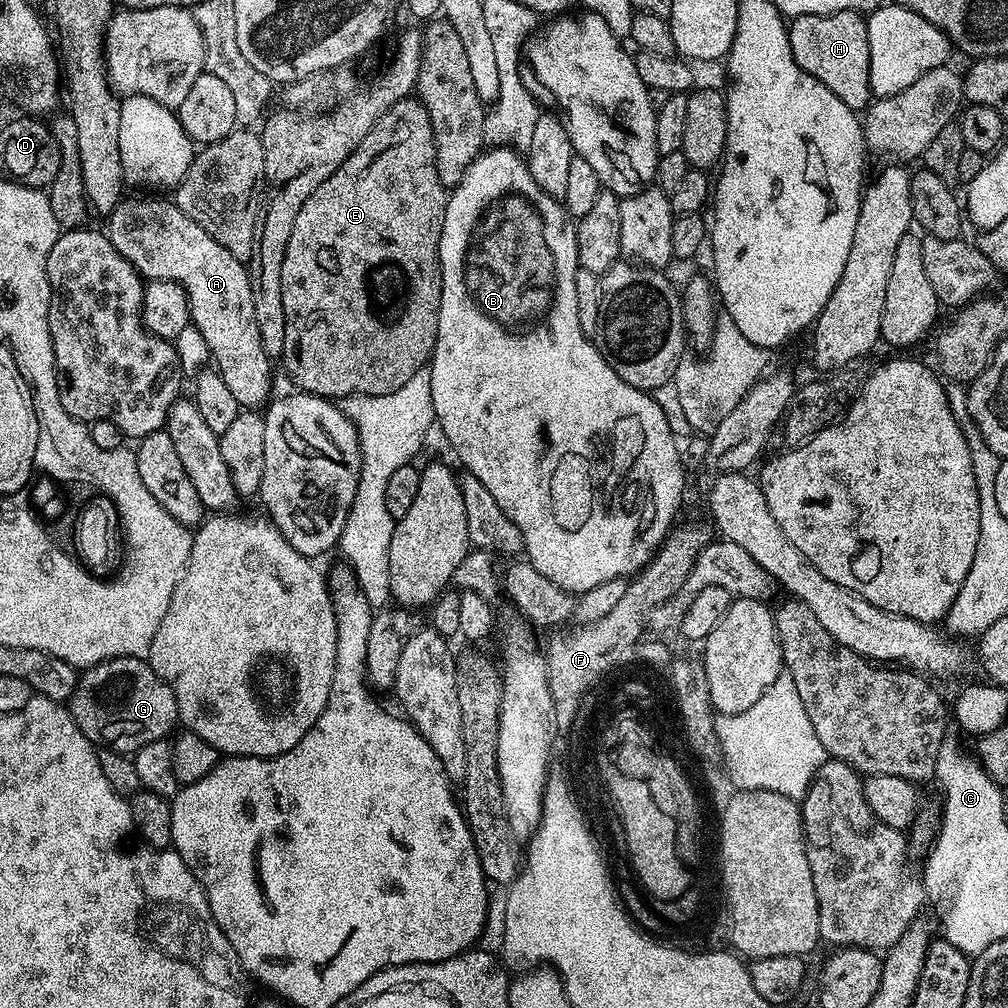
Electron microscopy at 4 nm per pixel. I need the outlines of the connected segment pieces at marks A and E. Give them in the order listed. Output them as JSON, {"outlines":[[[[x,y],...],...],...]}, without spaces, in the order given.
{"outlines":[[[[121,199],[114,211],[108,213],[106,223],[106,235],[114,250],[136,267],[145,281],[169,280],[184,288],[191,324],[206,338],[208,355],[230,394],[238,398],[241,409],[256,410],[267,405],[273,395],[274,362],[262,346],[262,334],[258,334],[252,297],[254,280],[244,269],[245,261],[234,258],[226,246],[214,242],[171,199]]],[[[409,98],[394,102],[382,118],[362,138],[360,145],[302,202],[298,218],[294,218],[294,230],[290,230],[290,242],[286,246],[286,258],[282,258],[282,310],[286,318],[286,338],[282,363],[288,376],[297,385],[299,391],[310,396],[325,398],[343,398],[345,396],[377,396],[390,394],[403,386],[418,370],[422,370],[432,359],[432,351],[438,338],[438,310],[442,298],[442,278],[440,277],[440,235],[446,218],[449,189],[444,187],[442,178],[438,178],[436,165],[436,147],[434,130],[430,126],[430,114],[419,98]]]]}

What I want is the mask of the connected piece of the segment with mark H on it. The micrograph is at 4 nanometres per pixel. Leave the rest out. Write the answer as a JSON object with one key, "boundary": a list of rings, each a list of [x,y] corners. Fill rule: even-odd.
{"boundary":[[[835,12],[834,14],[806,14],[797,16],[788,24],[790,48],[794,62],[810,74],[822,86],[834,90],[846,106],[860,114],[872,103],[874,97],[870,86],[870,38],[868,21],[858,12]]]}

